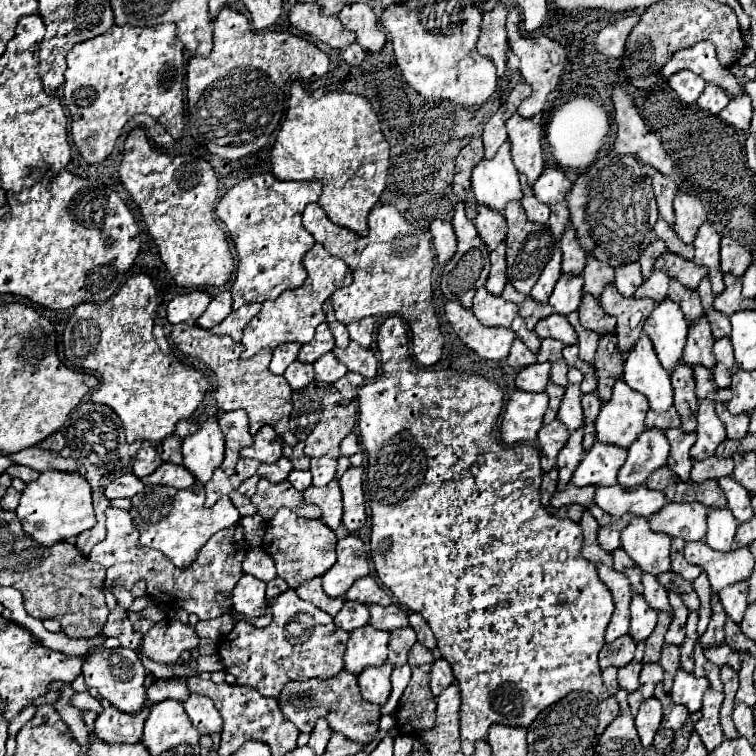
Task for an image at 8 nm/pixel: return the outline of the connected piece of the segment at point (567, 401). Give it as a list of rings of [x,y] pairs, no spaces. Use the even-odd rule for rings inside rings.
[[[570,369],[568,371],[568,387],[566,387],[566,395],[562,399],[562,405],[558,409],[558,421],[564,423],[564,427],[572,433],[580,427],[584,427],[584,415],[582,415],[582,391],[580,391],[580,383],[582,383],[582,373],[578,369]]]

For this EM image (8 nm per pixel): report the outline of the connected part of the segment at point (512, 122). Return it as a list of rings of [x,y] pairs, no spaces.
[[[518,113],[506,121],[508,143],[512,147],[512,159],[520,173],[528,177],[528,183],[534,185],[542,175],[546,163],[542,157],[542,127],[534,125],[532,119],[524,119]]]

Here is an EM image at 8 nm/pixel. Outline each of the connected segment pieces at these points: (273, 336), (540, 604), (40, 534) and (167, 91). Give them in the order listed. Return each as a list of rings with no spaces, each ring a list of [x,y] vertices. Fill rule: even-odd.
[[[316,243],[314,249],[310,249],[304,257],[304,267],[308,271],[308,279],[304,281],[302,287],[298,289],[288,289],[284,291],[278,299],[274,301],[266,301],[262,305],[262,311],[246,325],[242,343],[246,347],[246,351],[242,353],[242,357],[254,357],[260,349],[274,349],[282,343],[290,343],[290,341],[298,341],[298,343],[310,343],[314,339],[314,331],[316,327],[324,321],[326,313],[322,309],[324,301],[330,299],[330,295],[338,289],[338,287],[346,287],[352,283],[352,271],[350,267],[330,255],[320,243]]]
[[[388,317],[382,327],[378,329],[378,349],[380,349],[380,357],[382,357],[382,373],[376,377],[376,381],[372,383],[366,383],[360,387],[358,391],[358,427],[360,427],[360,439],[362,439],[362,449],[366,449],[368,453],[368,495],[370,495],[370,513],[372,513],[372,537],[370,537],[370,553],[372,553],[372,561],[374,561],[374,567],[376,567],[376,573],[380,577],[380,581],[384,583],[384,587],[388,587],[394,597],[398,599],[400,605],[408,607],[410,611],[414,613],[420,613],[426,623],[430,625],[430,629],[434,631],[436,635],[436,641],[438,641],[438,651],[440,655],[450,663],[450,667],[454,669],[454,675],[456,675],[456,683],[460,685],[460,691],[462,691],[462,709],[460,709],[460,731],[462,731],[462,753],[464,755],[472,755],[474,753],[474,743],[480,741],[480,739],[486,739],[488,737],[488,729],[490,725],[494,723],[500,723],[500,725],[510,725],[510,727],[524,727],[528,729],[532,725],[532,721],[550,705],[558,703],[560,699],[564,699],[568,693],[572,691],[584,691],[584,693],[592,693],[596,697],[602,695],[604,691],[604,685],[602,685],[602,671],[598,667],[598,653],[600,649],[604,647],[604,631],[610,623],[610,617],[612,617],[612,611],[614,611],[614,603],[612,603],[612,595],[610,591],[606,591],[606,585],[600,581],[598,577],[598,571],[594,567],[594,563],[586,561],[582,557],[582,529],[578,523],[570,521],[570,519],[558,519],[550,513],[546,513],[546,509],[542,507],[540,503],[540,483],[542,483],[542,469],[540,469],[540,453],[536,447],[524,447],[524,449],[516,449],[516,447],[506,447],[502,441],[492,441],[492,433],[496,431],[498,427],[498,417],[500,417],[500,411],[502,411],[502,403],[504,403],[504,393],[494,385],[490,383],[488,379],[480,377],[480,375],[466,375],[466,373],[460,373],[460,371],[428,371],[428,369],[420,369],[416,365],[416,361],[412,359],[412,355],[408,353],[408,345],[406,345],[406,329],[404,329],[404,323],[400,317]],[[428,415],[428,419],[436,421],[440,427],[430,427],[430,425],[424,425],[424,417]]]
[[[46,471],[40,475],[38,481],[28,483],[22,493],[16,515],[22,521],[26,535],[30,535],[36,543],[44,547],[52,547],[54,543],[76,537],[96,525],[92,509],[92,491],[86,477],[68,475],[62,471]]]
[[[162,23],[158,27],[118,27],[114,25],[100,37],[78,43],[66,55],[68,69],[64,73],[62,99],[70,113],[70,133],[86,163],[102,163],[114,149],[122,127],[138,113],[152,115],[164,129],[179,140],[184,128],[184,85],[186,85],[186,61],[184,47],[176,37],[176,27],[172,23]]]

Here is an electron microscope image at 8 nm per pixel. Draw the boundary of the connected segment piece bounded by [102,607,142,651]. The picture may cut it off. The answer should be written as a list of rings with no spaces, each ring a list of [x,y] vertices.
[[[116,607],[108,615],[108,621],[106,621],[102,633],[106,637],[118,637],[122,647],[128,647],[128,649],[134,649],[134,651],[138,651],[138,647],[142,645],[142,635],[138,635],[134,631],[132,623],[128,621],[128,611],[124,611],[122,607]]]

